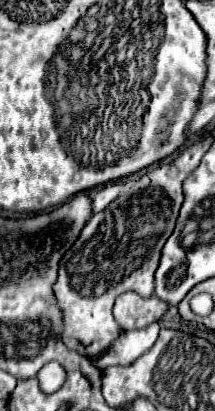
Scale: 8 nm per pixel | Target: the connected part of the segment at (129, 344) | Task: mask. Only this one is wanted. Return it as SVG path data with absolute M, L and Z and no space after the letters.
M154 322L148 328L142 330L130 330L130 332L122 332L122 336L114 342L114 348L110 348L110 352L102 352L102 356L92 356L90 362L98 368L110 368L110 366L130 366L134 360L138 360L144 352L148 352L156 338L158 338L160 326Z

